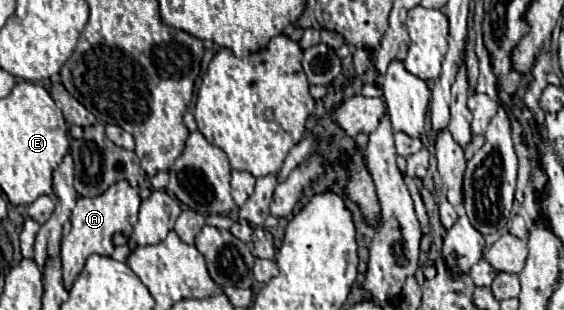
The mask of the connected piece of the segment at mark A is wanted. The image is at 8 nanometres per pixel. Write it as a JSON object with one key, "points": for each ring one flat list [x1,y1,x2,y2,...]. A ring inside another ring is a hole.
{"points":[[115,183,105,191,105,195,97,195,97,199,77,199,77,205,71,213,71,233,61,243,61,261,63,261,63,281,69,289,77,275,81,273,85,261,89,255,111,255,113,253,113,235,122,234,130,237,134,225,137,223,137,209,139,209,141,197,135,187,125,183]]}

